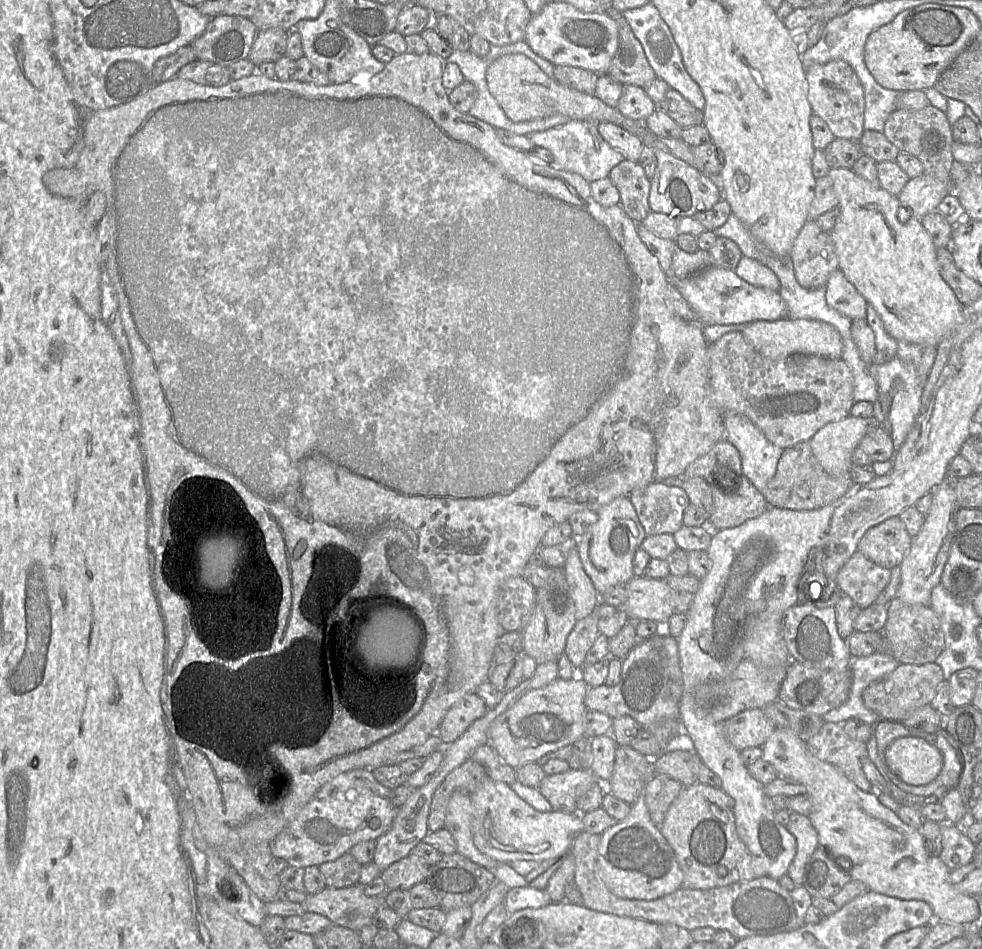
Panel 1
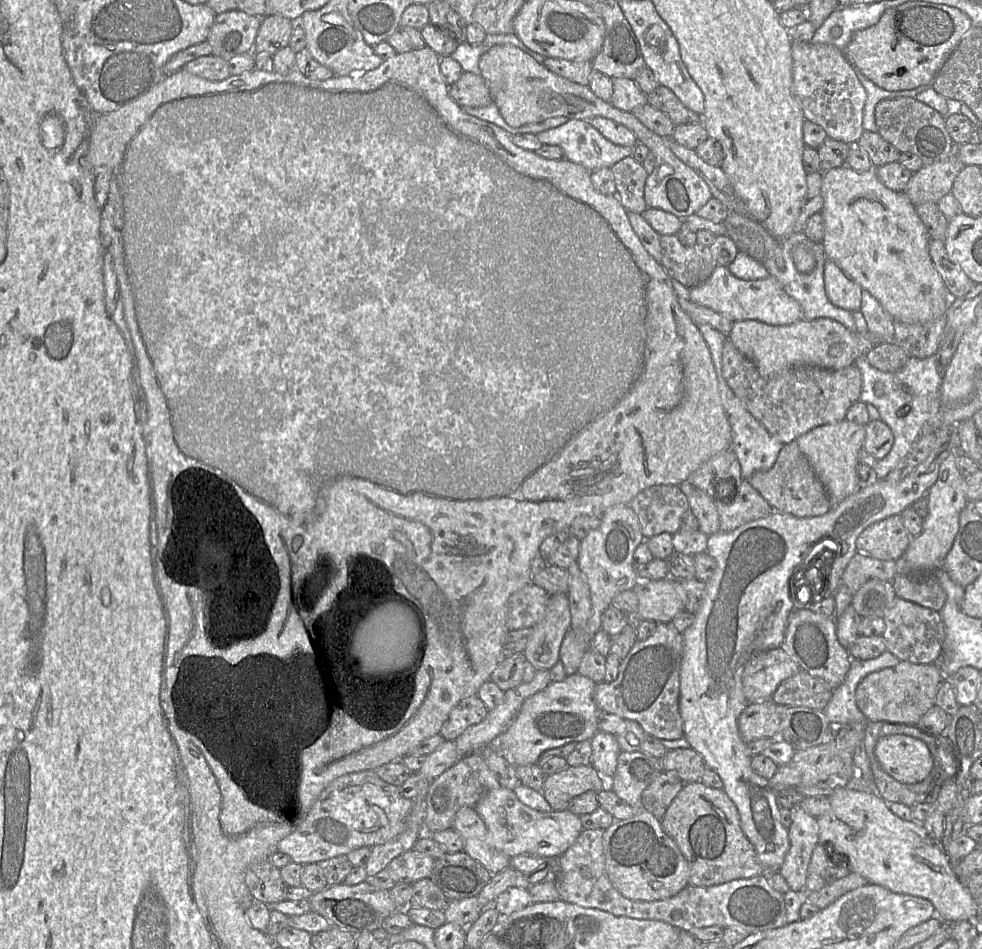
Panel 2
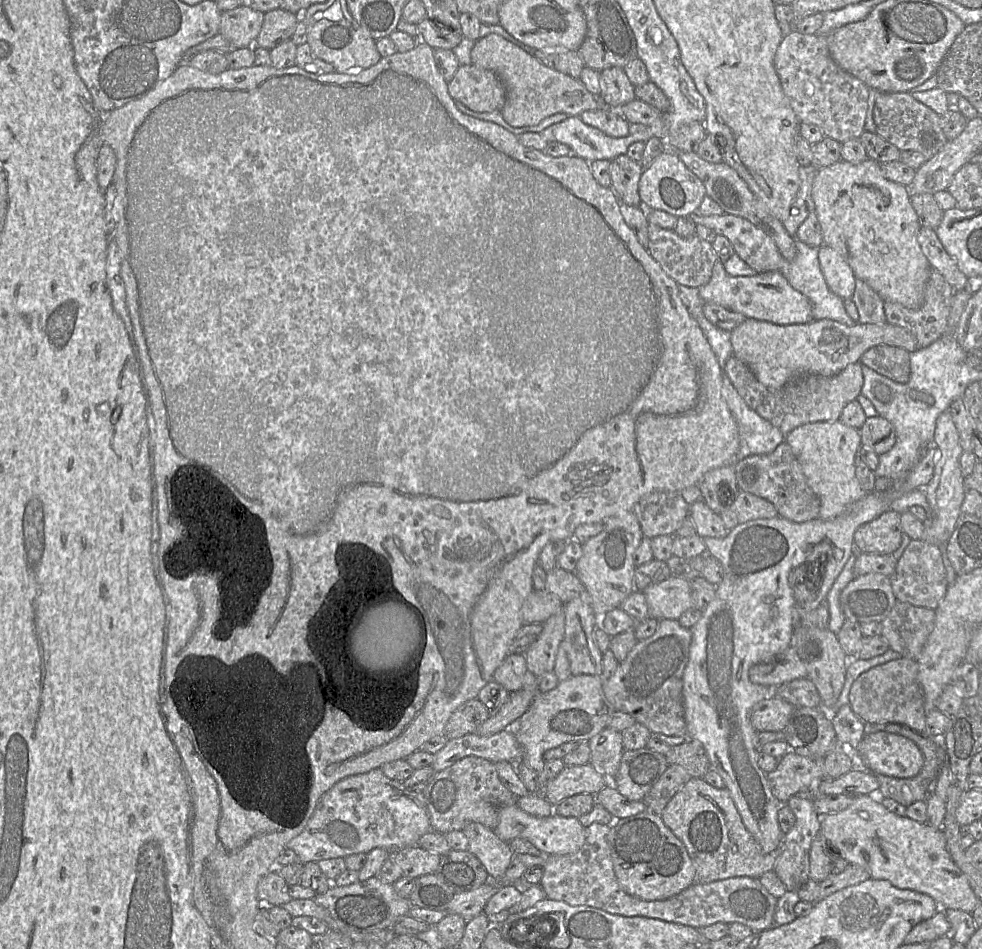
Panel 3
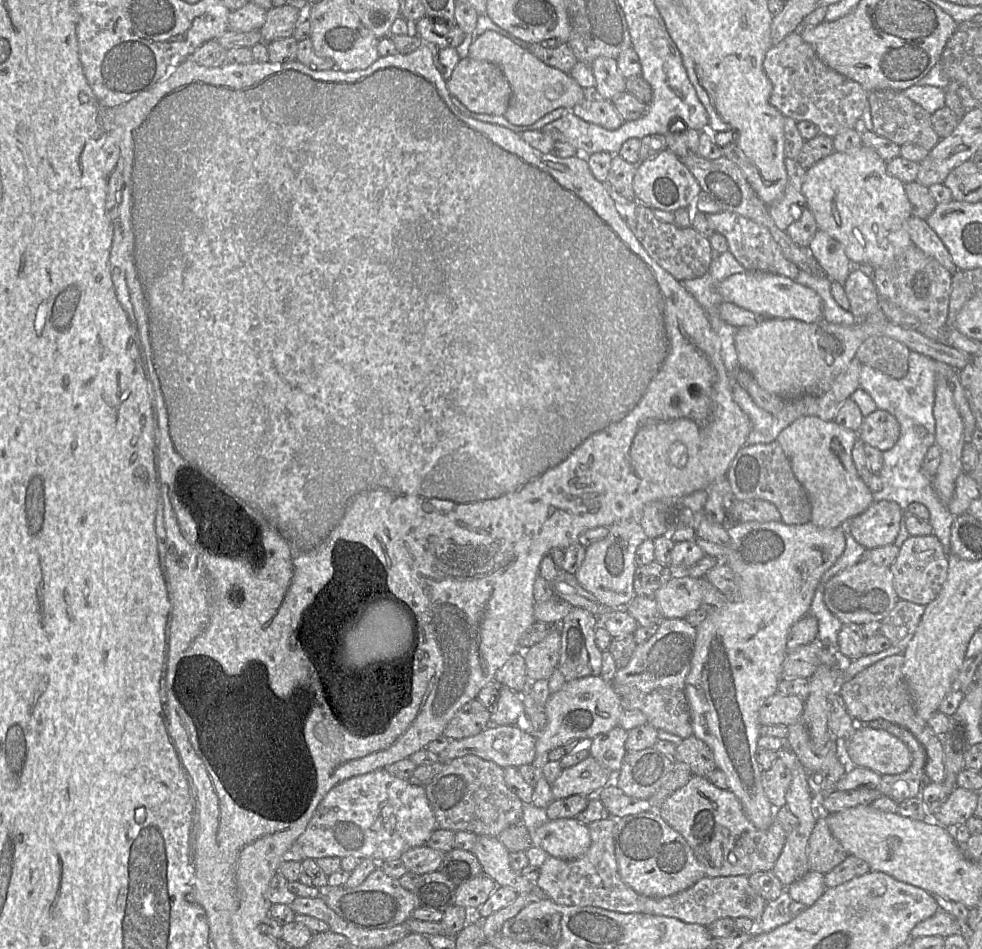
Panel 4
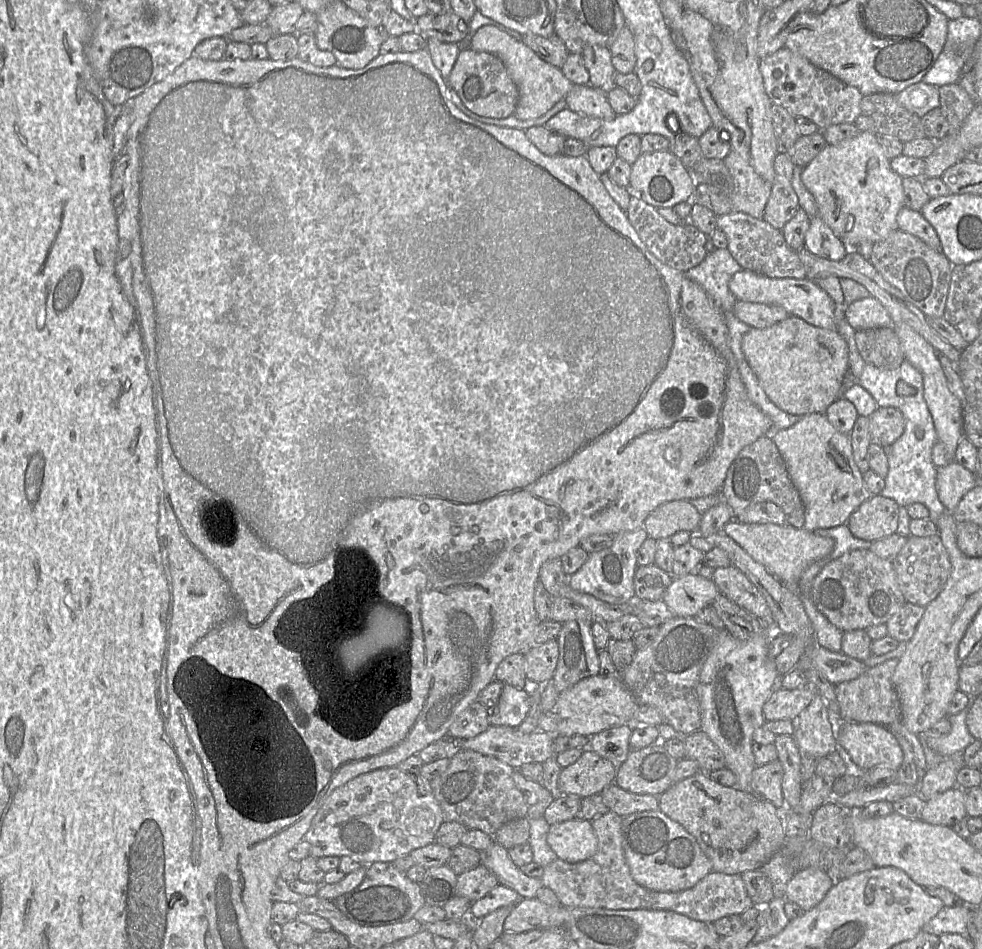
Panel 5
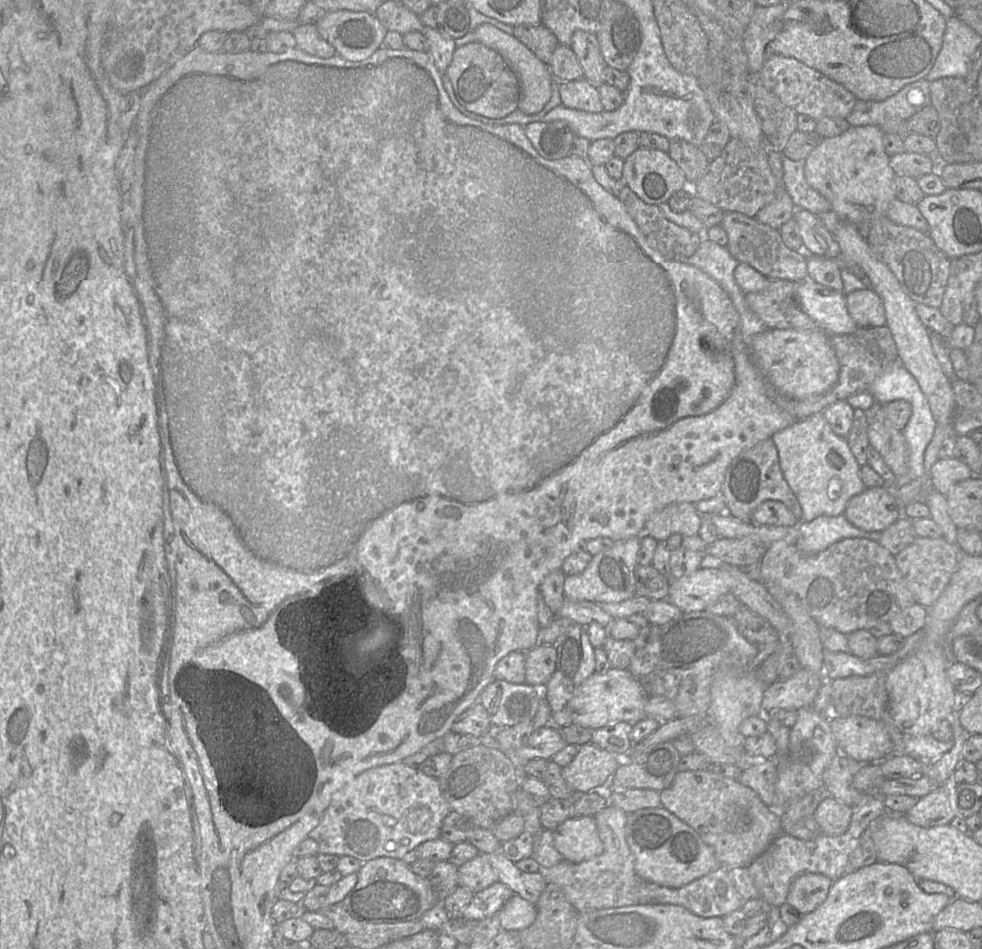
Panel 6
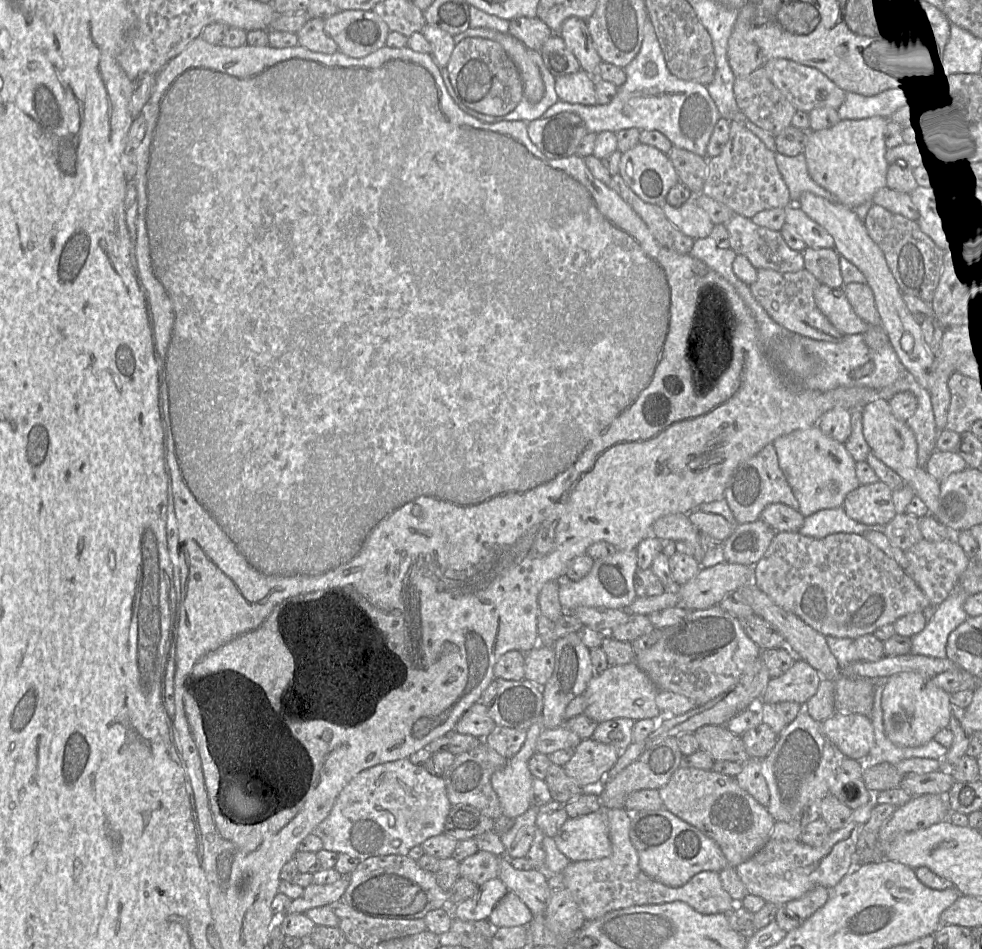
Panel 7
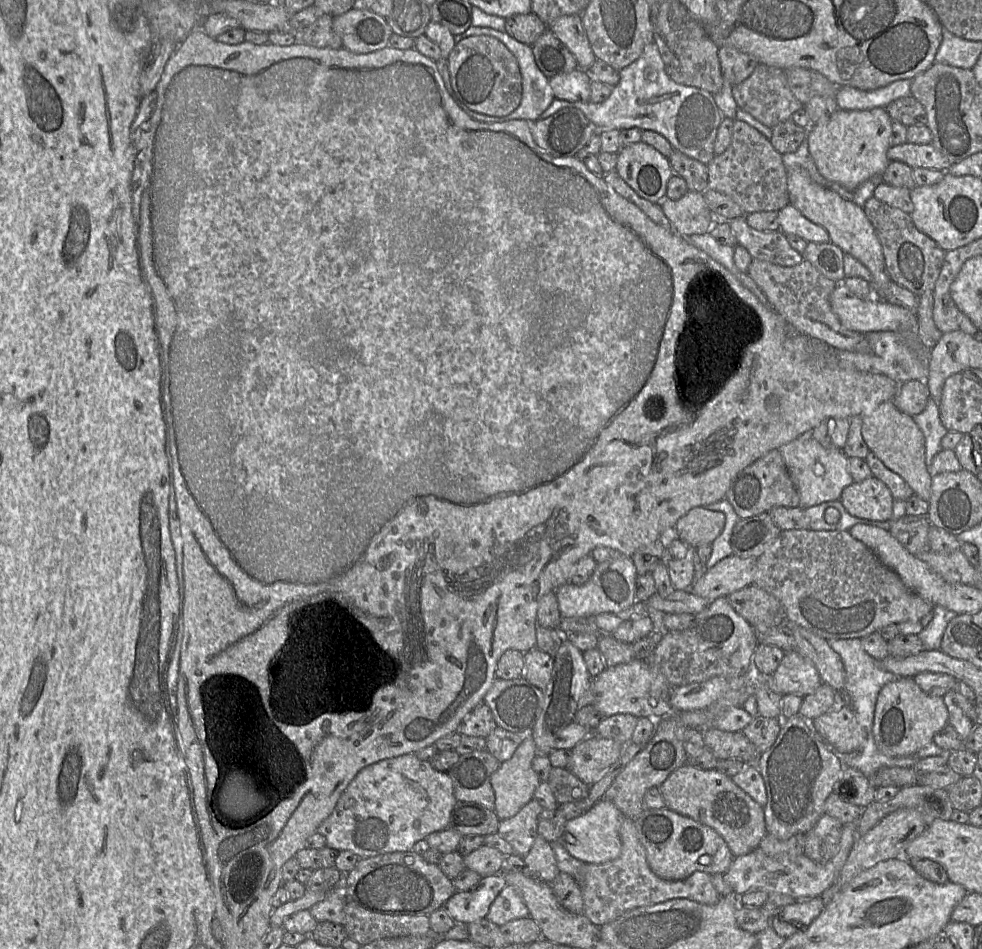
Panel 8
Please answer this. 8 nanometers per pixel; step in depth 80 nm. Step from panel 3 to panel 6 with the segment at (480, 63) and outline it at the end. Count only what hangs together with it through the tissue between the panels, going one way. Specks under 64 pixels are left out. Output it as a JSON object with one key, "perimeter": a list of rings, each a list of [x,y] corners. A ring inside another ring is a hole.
{"perimeter":[[[491,24],[480,25],[474,32],[477,36],[477,42],[497,51],[517,76],[520,83],[518,108],[525,114],[540,112],[552,94],[552,75],[548,65],[536,57],[532,51],[513,35],[506,34]]]}

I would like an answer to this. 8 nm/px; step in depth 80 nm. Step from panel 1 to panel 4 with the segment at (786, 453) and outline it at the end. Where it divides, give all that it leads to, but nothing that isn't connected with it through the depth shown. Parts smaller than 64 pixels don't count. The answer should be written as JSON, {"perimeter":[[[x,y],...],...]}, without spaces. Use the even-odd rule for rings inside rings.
{"perimeter":[[[777,442],[743,446],[733,459],[726,478],[735,500],[764,500],[772,503],[786,525],[810,522],[811,504],[804,487],[795,477],[791,463]]]}

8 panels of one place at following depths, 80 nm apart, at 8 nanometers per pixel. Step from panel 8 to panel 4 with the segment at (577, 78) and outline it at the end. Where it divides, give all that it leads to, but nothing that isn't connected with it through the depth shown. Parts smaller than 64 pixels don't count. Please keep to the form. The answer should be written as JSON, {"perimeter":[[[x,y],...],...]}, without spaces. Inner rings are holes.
{"perimeter":[[[589,92],[588,98],[575,105],[570,111],[576,116],[606,129],[617,129],[624,122],[612,102],[598,97],[596,92]]]}

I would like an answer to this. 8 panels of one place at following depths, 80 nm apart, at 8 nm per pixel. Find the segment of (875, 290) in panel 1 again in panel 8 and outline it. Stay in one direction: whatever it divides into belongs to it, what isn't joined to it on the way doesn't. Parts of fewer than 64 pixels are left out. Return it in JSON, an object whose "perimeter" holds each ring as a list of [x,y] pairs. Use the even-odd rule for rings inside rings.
{"perimeter":[[[884,108],[846,111],[837,109],[827,119],[810,125],[807,131],[809,152],[820,174],[829,181],[854,191],[861,183],[882,176],[888,163],[886,152],[892,120]]]}

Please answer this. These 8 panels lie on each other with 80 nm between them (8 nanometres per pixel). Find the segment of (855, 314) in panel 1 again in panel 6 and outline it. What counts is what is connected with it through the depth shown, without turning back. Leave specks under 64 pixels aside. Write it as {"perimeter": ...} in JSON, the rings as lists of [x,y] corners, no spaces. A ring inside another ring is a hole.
{"perimeter":[[[795,205],[793,218],[797,221],[806,252],[830,259],[841,254],[838,242],[817,215]]]}

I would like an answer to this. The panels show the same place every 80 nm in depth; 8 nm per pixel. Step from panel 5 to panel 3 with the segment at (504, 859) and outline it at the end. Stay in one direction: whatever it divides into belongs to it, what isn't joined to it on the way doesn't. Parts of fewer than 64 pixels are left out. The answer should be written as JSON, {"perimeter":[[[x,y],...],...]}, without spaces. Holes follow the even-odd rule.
{"perimeter":[[[469,823],[463,829],[469,844],[468,851],[473,853],[484,865],[490,880],[498,885],[503,883],[503,876],[514,852],[508,843],[497,837],[492,829],[480,823]]]}

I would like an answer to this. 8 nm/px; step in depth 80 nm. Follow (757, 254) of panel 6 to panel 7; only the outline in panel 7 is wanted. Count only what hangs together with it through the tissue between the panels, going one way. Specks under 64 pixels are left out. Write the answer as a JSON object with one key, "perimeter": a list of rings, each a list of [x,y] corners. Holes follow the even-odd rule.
{"perimeter":[[[736,214],[725,224],[729,232],[730,248],[746,256],[758,269],[771,269],[781,273],[798,272],[805,268],[803,252],[791,249],[780,231],[756,225],[751,219]]]}

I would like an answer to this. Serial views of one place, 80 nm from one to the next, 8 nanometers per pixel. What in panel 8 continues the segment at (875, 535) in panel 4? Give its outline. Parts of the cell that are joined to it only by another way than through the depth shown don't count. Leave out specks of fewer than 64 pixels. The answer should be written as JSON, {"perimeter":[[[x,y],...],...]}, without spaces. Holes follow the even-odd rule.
{"perimeter":[[[874,476],[844,488],[840,502],[850,515],[857,518],[873,521],[893,518],[892,494],[885,483]]]}

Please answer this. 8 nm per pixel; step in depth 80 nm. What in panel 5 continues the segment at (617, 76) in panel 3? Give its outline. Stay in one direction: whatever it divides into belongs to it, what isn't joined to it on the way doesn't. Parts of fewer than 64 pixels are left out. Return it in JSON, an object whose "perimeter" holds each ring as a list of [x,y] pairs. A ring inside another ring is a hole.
{"perimeter":[[[587,46],[581,53],[585,68],[589,72],[589,85],[604,93],[612,90],[615,69],[612,65],[609,48],[605,46]]]}

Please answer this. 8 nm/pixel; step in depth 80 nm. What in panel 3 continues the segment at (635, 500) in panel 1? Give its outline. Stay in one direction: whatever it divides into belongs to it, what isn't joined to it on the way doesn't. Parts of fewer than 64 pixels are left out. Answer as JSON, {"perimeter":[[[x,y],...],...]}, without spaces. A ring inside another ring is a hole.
{"perimeter":[[[656,491],[643,496],[633,507],[645,538],[674,536],[689,515],[690,505],[680,492]]]}

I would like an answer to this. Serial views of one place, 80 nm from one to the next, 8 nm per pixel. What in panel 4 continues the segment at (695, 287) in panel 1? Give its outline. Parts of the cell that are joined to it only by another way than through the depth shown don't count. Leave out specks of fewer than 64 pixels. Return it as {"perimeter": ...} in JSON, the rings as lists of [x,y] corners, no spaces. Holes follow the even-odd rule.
{"perimeter":[[[763,272],[737,273],[718,285],[723,302],[733,303],[741,308],[771,319],[796,319],[814,323],[823,319],[822,300],[809,287],[788,277]]]}

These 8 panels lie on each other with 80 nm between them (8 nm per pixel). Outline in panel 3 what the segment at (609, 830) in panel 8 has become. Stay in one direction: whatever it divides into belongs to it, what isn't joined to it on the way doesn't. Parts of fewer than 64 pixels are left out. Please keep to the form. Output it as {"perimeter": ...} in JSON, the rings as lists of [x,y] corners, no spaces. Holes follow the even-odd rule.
{"perimeter":[[[517,804],[502,807],[498,812],[498,824],[493,832],[499,839],[509,843],[515,838],[531,842],[548,855],[566,855],[577,852],[585,842],[585,827],[575,817],[552,814],[549,817],[535,817],[523,811]]]}

